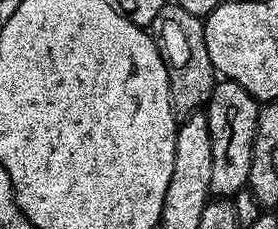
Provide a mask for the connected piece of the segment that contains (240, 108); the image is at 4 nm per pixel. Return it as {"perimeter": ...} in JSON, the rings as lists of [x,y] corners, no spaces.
{"perimeter":[[[221,80],[213,87],[213,94],[207,103],[207,117],[211,132],[210,195],[232,199],[248,187],[258,109],[257,99],[252,98],[239,84]]]}

